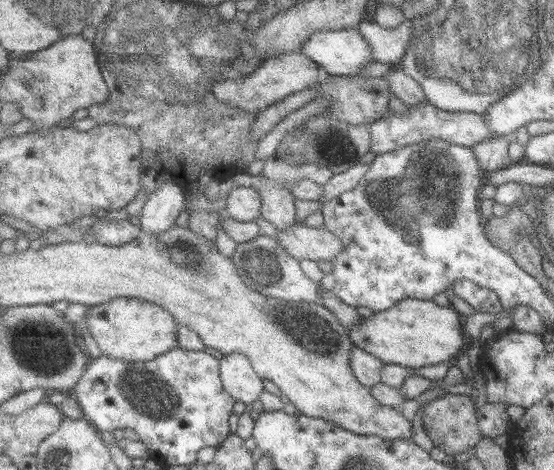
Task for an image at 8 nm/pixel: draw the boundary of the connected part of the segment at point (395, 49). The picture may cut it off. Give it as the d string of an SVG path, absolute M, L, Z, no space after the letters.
M368 18L359 22L356 30L368 43L372 61L391 65L400 61L404 49L408 46L413 33L411 25L411 19L404 19L397 27L389 29Z

